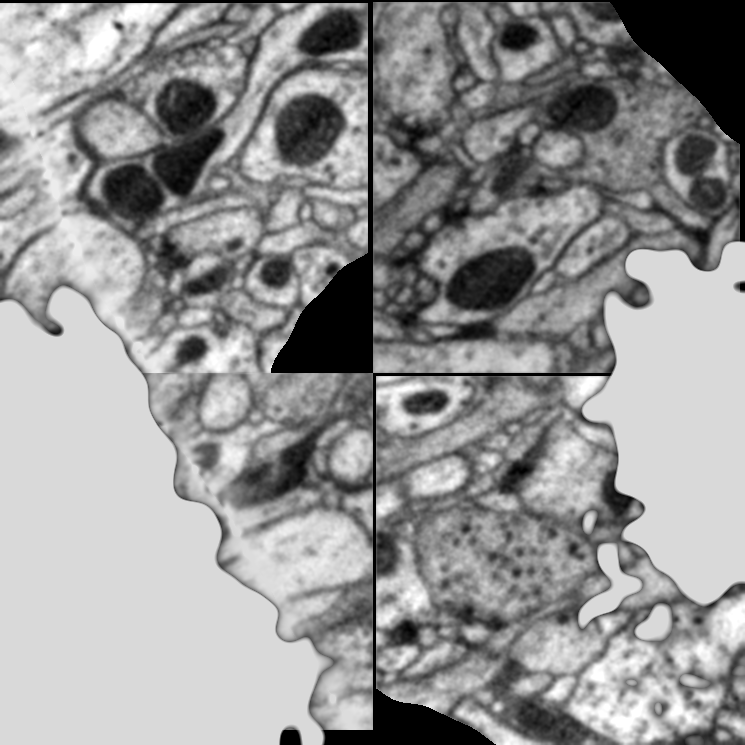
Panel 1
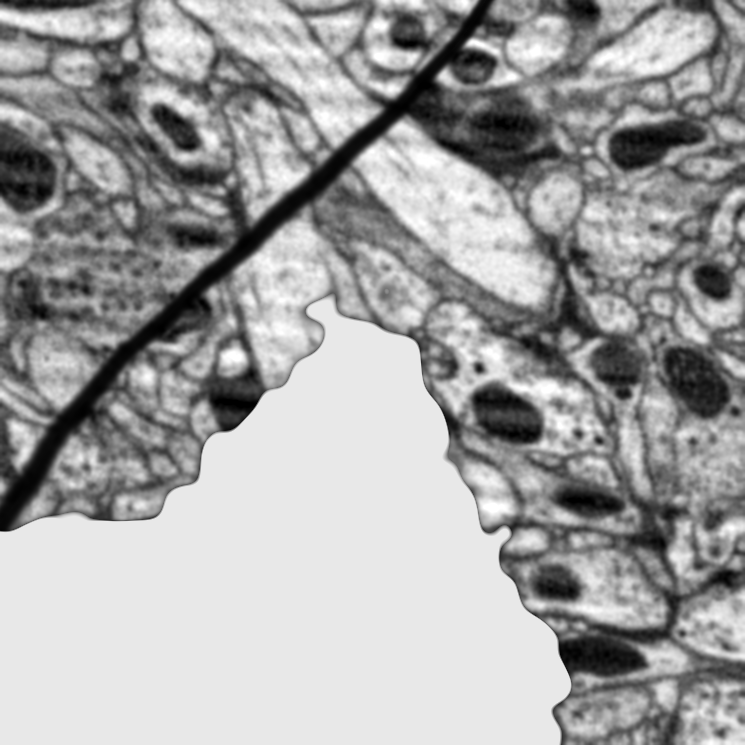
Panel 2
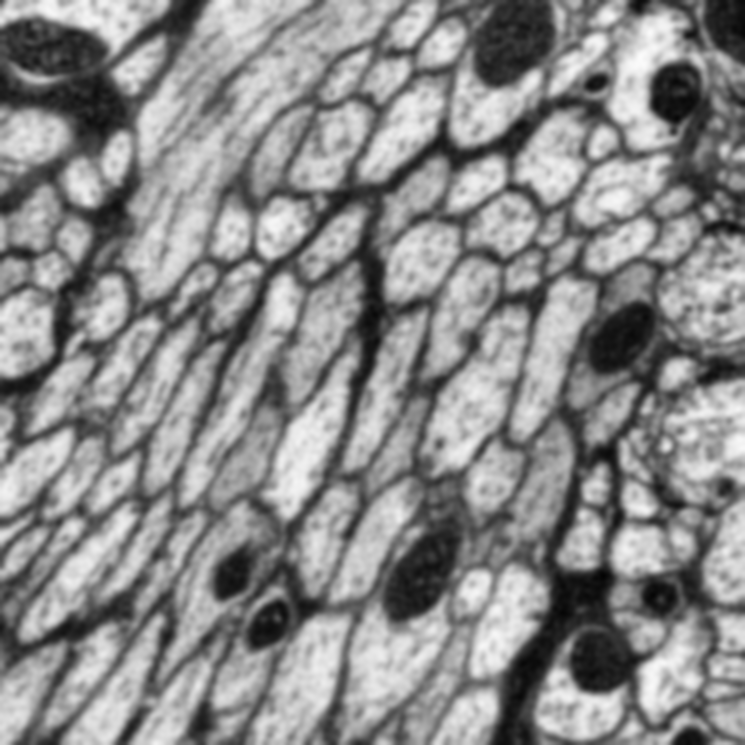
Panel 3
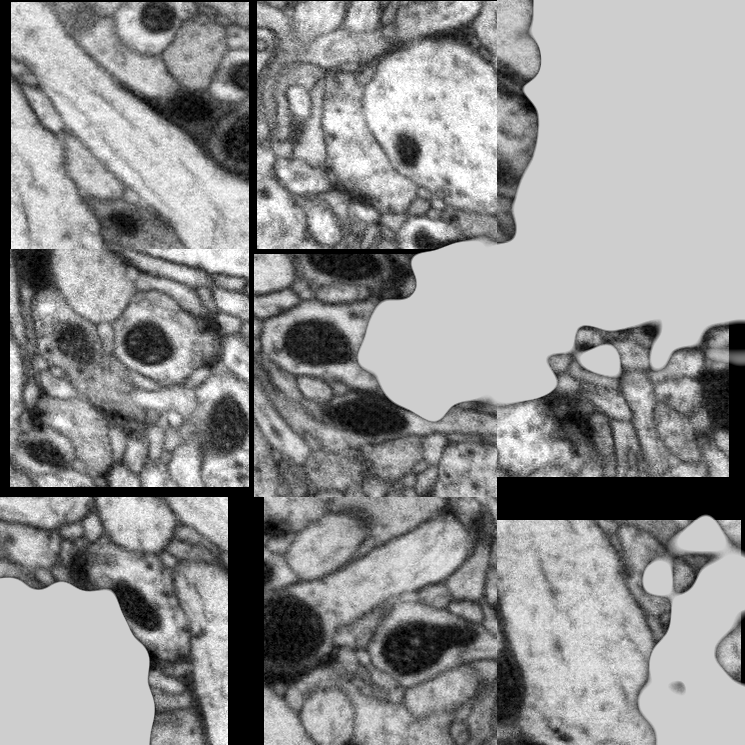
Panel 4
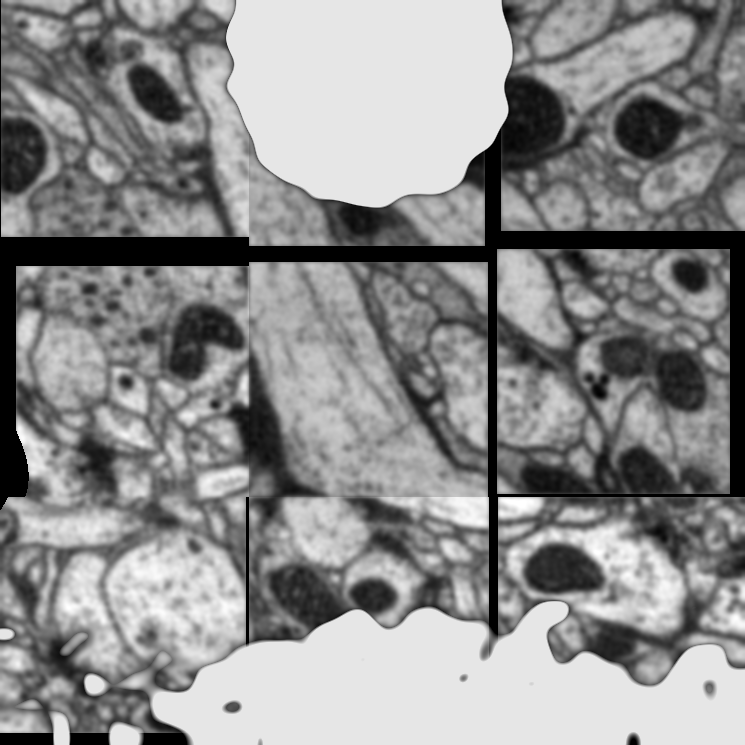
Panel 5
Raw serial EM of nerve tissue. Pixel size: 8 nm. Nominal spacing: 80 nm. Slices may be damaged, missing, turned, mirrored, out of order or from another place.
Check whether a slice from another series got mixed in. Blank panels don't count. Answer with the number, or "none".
3

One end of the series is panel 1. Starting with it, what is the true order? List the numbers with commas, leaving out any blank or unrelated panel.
1, 2, 4, 5

